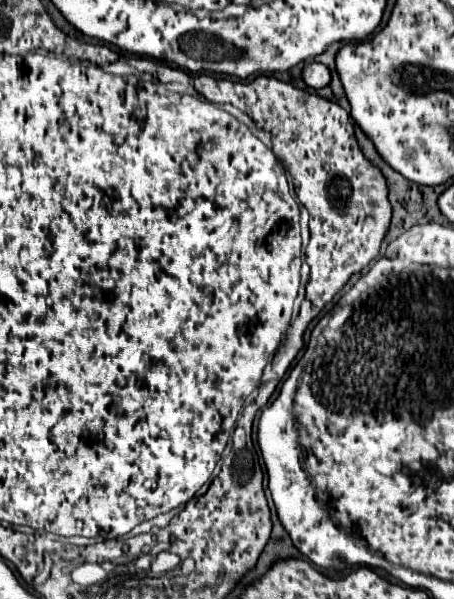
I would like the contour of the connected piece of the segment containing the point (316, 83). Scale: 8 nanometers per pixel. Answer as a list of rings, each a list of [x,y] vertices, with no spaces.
[[[307,63],[303,67],[303,81],[313,87],[313,89],[321,89],[321,87],[327,87],[329,81],[331,81],[331,75],[329,75],[329,69],[321,63]]]

